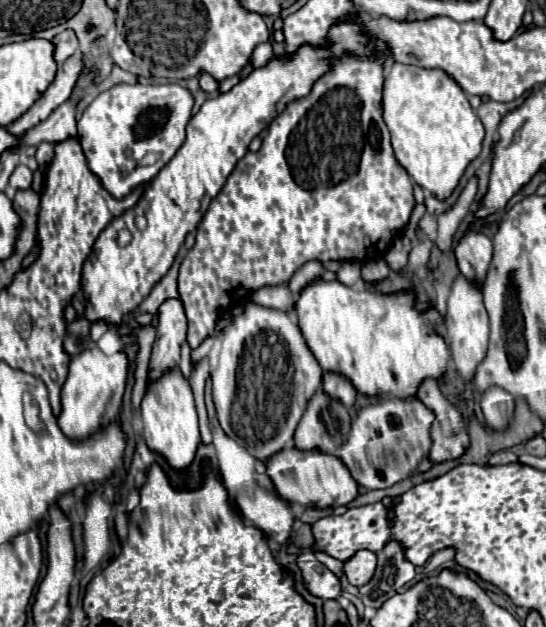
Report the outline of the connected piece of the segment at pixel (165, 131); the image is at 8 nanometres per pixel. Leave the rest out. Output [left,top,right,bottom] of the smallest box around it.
[78,84,194,198]

